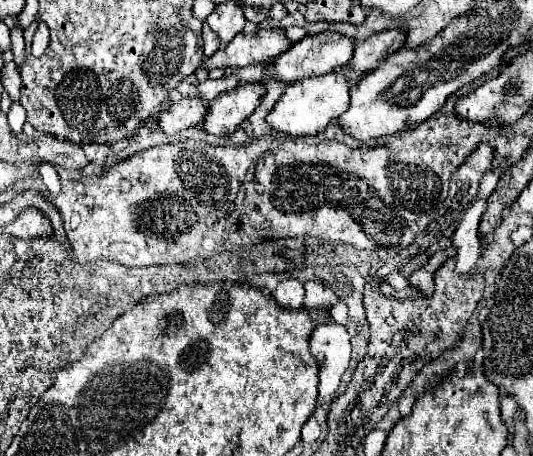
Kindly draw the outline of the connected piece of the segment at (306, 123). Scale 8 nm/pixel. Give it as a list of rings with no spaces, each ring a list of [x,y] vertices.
[[[329,72],[325,76],[313,76],[305,80],[297,80],[297,84],[289,84],[281,100],[269,112],[269,126],[277,132],[285,132],[293,138],[319,134],[325,126],[339,118],[349,108],[349,78],[343,72]]]

